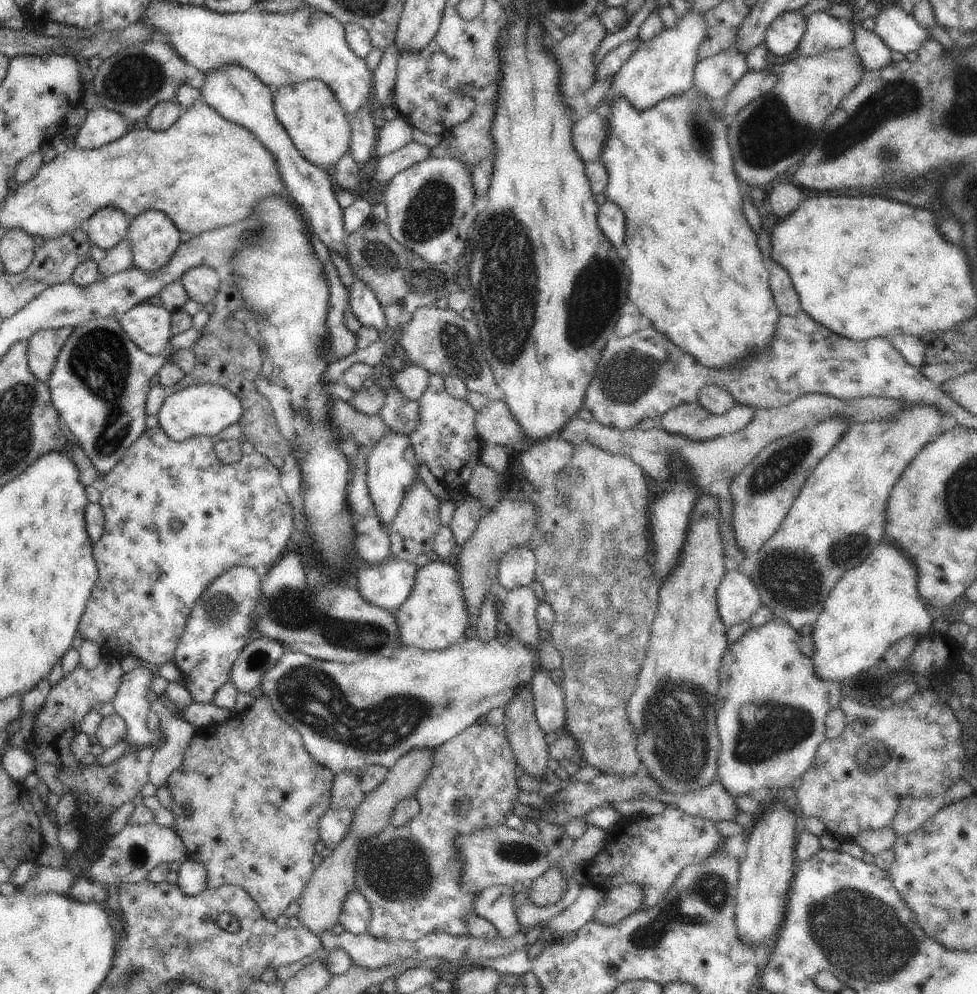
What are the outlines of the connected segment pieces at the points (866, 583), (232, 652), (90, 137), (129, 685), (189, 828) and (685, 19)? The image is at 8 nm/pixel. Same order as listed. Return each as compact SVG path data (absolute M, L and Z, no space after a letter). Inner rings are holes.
M882 540L862 564L845 572L830 591L821 613L812 625L814 657L811 659L819 677L841 684L842 680L850 680L859 672L878 664L882 661L882 656L888 652L888 648L892 648L898 640L906 638L908 634L918 630L922 636L926 636L934 619L926 609L927 602L920 594L918 585L919 572L914 561L906 551L890 541Z
M240 565L231 568L205 588L205 591L198 597L195 607L190 611L172 661L182 674L192 678L193 682L187 689L194 702L210 703L213 701L218 688L230 681L229 670L233 667L242 649L254 640L255 636L252 632L254 632L253 624L256 623L256 617L253 616L253 612L260 598L261 580L262 577L253 568Z
M98 107L88 112L74 146L93 151L118 140L130 128L123 115Z
M145 664L124 672L117 694L112 698L115 712L127 722L127 738L132 747L143 747L153 741L147 719L150 710L148 692L152 688L152 674Z
M257 694L254 705L241 713L230 715L221 723L213 723L198 728L193 739L190 739L189 747L185 750L184 764L168 777L166 786L175 798L175 804L170 808L175 817L176 832L185 844L187 855L190 859L201 862L208 871L207 888L217 889L224 885L236 885L242 887L258 903L261 913L268 919L275 921L278 916L285 913L284 910L294 899L299 899L317 864L317 853L314 845L319 841L317 824L323 814L330 808L331 786L334 773L326 768L326 765L318 764L312 760L310 753L304 746L301 734L292 728L272 708L270 699L266 695ZM184 805L190 806L192 812L184 816Z
M692 10L678 16L676 27L666 30L658 37L648 39L634 51L634 54L622 65L615 74L608 92L598 111L608 112L608 107L619 97L625 97L637 111L647 111L654 108L659 102L670 97L687 93L694 84L695 66L698 64L697 48L705 34L708 32L705 17L702 13L694 13Z

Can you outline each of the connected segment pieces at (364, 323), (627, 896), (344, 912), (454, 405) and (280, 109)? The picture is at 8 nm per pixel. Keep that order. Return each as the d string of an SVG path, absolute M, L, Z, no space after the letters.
M354 277L349 296L350 310L362 327L376 329L379 333L388 330L387 318L369 285Z
M626 883L607 893L595 914L595 921L611 925L640 911L645 901L645 892L637 884Z
M350 891L343 902L337 922L346 932L359 935L367 932L370 919L371 908L367 898L360 891Z
M431 373L427 382L426 390L417 402L418 410L418 425L408 436L413 449L414 456L421 464L426 464L426 468L430 470L432 476L444 486L444 488L466 495L467 486L471 479L473 468L478 463L478 441L475 432L475 410L472 405L466 400L452 396L446 389L443 383L443 378L440 375Z
M313 78L294 86L280 87L274 94L276 118L300 154L319 167L334 166L349 150L351 123L332 89L322 80Z

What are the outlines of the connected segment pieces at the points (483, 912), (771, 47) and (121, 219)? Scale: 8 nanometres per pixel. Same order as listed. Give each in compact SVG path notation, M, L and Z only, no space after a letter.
M504 884L484 888L476 894L470 906L476 915L490 921L500 937L506 938L518 932L518 920L514 916L514 904L518 895Z
M798 10L778 15L768 27L765 44L771 57L784 59L792 56L797 49L806 28L806 18Z
M104 207L84 222L83 227L90 244L109 251L127 237L128 227L133 220L133 216L126 216L126 212L118 208Z

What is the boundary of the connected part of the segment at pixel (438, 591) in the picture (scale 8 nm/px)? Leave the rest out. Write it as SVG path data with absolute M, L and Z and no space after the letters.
M432 558L420 567L408 598L393 612L401 644L423 651L439 651L458 644L469 627L469 616L462 596L461 580L455 562Z

